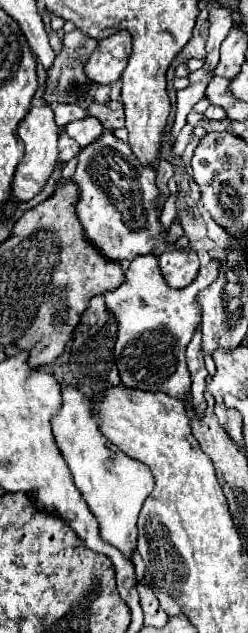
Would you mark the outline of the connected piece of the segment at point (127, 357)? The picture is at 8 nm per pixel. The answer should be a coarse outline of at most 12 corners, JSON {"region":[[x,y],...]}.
{"region":[[134,258],[104,294],[118,320],[124,386],[184,400],[184,352],[200,324],[196,298],[190,286],[166,286],[158,258]]}

